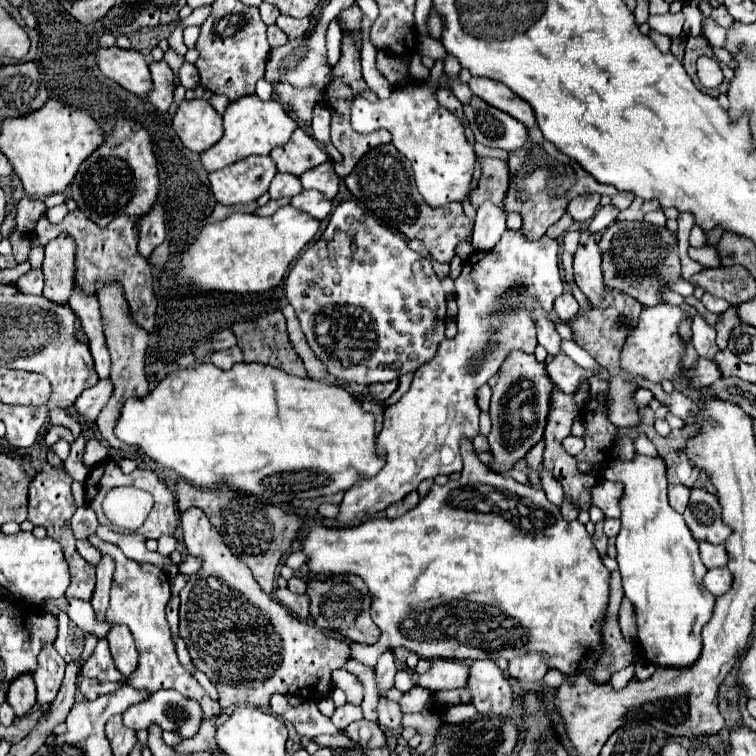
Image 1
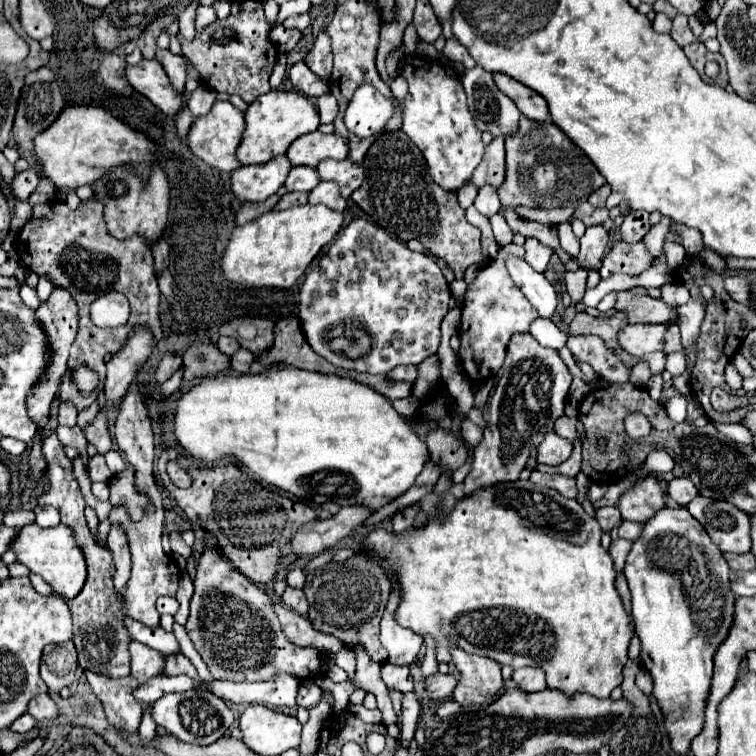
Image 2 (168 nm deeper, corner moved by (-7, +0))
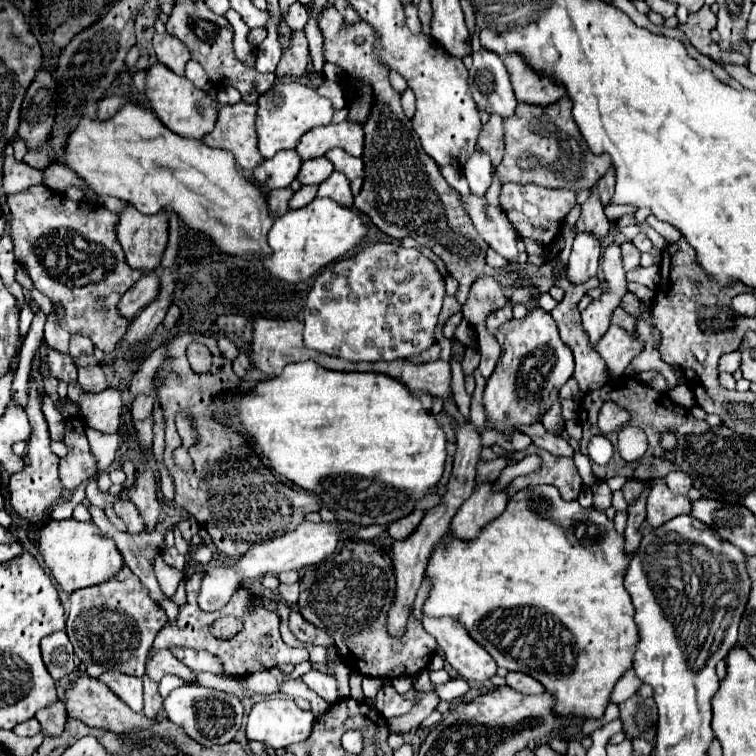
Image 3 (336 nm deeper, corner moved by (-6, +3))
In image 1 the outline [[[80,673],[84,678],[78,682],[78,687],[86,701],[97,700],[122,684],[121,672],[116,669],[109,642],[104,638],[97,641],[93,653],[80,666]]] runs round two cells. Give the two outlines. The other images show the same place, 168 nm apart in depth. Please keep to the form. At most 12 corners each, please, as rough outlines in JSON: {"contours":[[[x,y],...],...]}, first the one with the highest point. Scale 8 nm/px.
{"contours":[[[100,638],[80,666],[84,678],[119,681],[109,642]],[[83,678],[78,687],[93,701],[121,687],[119,681]]]}

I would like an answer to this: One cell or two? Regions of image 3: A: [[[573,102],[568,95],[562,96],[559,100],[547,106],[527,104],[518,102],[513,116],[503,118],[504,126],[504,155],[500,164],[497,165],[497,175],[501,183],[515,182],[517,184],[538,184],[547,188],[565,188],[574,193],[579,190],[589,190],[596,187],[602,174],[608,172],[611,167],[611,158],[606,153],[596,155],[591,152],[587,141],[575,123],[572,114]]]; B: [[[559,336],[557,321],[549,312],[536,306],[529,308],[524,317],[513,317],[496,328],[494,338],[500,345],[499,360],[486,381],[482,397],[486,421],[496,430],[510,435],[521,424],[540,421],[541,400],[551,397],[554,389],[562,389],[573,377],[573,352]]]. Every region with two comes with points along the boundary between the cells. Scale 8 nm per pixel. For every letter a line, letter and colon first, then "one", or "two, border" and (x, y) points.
A: one
B: one

